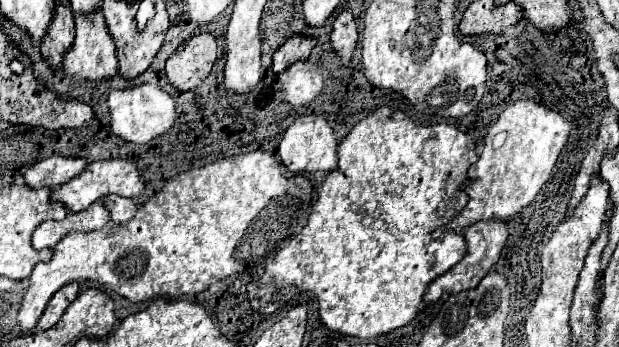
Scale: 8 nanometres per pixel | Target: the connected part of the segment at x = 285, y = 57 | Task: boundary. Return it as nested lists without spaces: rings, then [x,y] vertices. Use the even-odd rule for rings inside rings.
[[[292,36],[290,40],[286,40],[276,52],[274,52],[274,62],[272,62],[272,72],[280,74],[284,72],[288,66],[292,66],[298,60],[308,60],[310,50],[314,48],[316,40],[314,38],[296,38]]]

